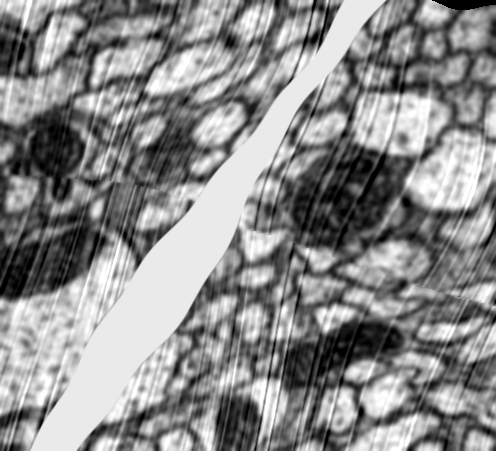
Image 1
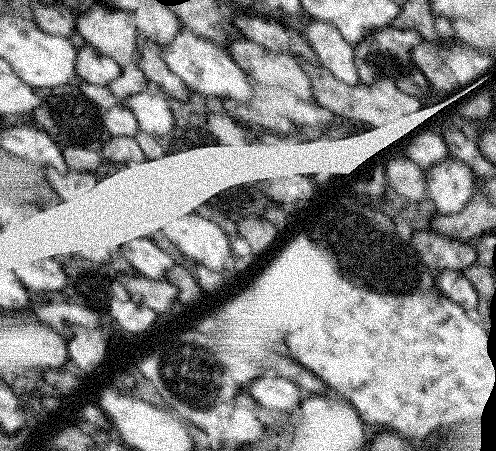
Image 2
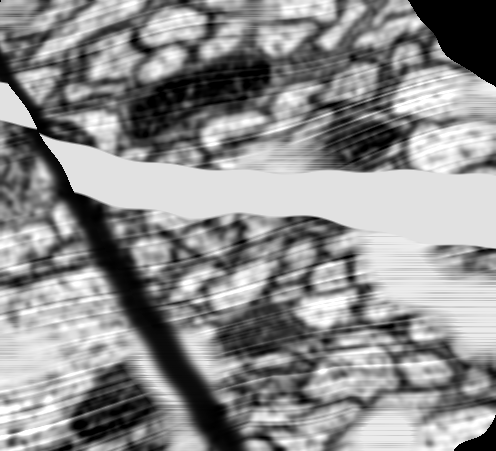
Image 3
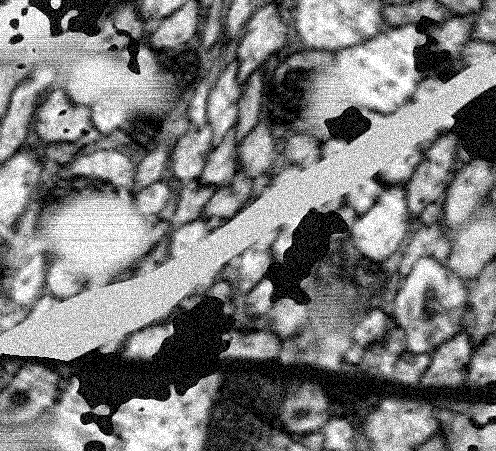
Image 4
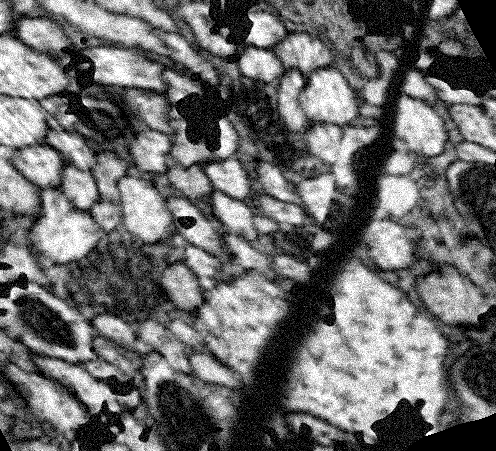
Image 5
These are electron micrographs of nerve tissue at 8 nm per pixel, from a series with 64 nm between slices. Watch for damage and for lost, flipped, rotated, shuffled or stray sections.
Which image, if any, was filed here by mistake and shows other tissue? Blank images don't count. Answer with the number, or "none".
none

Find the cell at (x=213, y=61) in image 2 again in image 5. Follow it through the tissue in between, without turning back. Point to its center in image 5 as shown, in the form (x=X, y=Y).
(x=37, y=320)

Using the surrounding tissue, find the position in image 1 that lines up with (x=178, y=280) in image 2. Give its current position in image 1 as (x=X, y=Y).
(x=301, y=263)

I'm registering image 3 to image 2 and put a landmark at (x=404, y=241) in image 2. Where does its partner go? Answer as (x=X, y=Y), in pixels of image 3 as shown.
(x=120, y=429)

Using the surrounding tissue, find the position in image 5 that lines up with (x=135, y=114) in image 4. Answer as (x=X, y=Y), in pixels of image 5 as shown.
(x=293, y=141)

